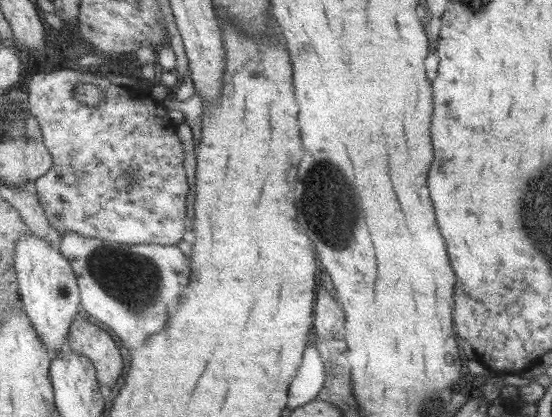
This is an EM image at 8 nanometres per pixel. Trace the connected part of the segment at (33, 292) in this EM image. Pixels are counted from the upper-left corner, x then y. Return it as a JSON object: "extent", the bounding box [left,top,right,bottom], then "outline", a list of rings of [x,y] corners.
{"extent":[17,233,83,355],"outline":[[[34,233],[22,236],[17,249],[17,269],[24,308],[34,320],[46,346],[58,355],[69,341],[74,322],[83,314],[77,271],[61,248]]]}

